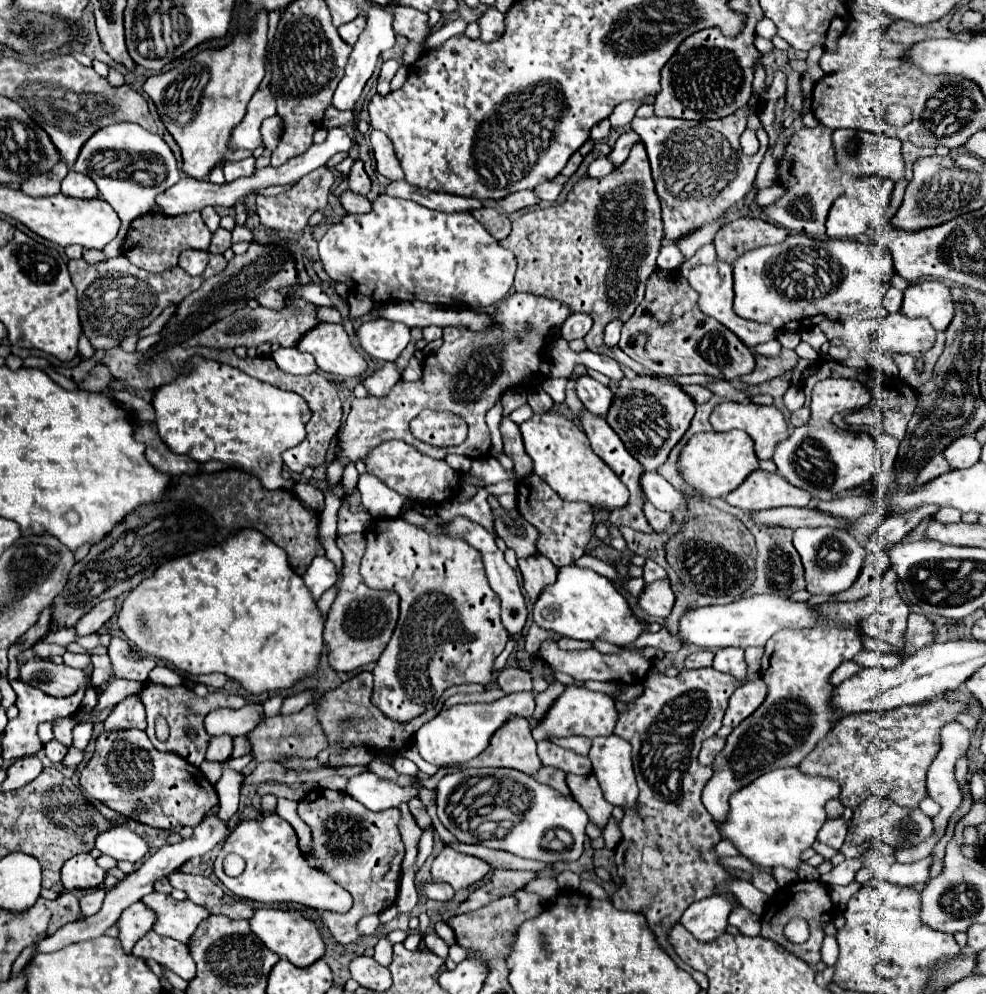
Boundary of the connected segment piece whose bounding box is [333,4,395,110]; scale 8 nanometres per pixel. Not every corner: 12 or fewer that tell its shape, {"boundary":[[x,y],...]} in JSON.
{"boundary":[[373,4],[333,106],[351,110],[381,52],[395,46],[393,12]]}

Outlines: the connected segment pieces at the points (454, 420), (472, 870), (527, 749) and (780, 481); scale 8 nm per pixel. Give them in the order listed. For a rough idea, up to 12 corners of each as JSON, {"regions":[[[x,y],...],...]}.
{"regions":[[[423,410],[411,422],[417,440],[453,446],[467,426],[455,414]],[[445,846],[431,878],[463,890],[481,882],[491,866]],[[509,720],[473,768],[513,768],[535,776],[543,766],[531,726]],[[755,470],[727,502],[745,512],[807,506],[811,494]]]}

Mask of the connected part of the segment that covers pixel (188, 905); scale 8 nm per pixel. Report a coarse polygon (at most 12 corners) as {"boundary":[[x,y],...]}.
{"boundary":[[159,892],[143,902],[157,914],[153,930],[189,944],[209,910]]}

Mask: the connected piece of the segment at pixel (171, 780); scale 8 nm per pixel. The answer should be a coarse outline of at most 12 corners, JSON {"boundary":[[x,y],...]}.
{"boundary":[[141,730],[103,732],[81,786],[163,830],[195,828],[213,784]]}

